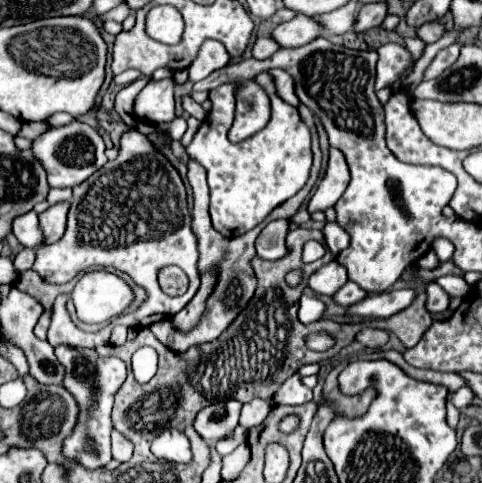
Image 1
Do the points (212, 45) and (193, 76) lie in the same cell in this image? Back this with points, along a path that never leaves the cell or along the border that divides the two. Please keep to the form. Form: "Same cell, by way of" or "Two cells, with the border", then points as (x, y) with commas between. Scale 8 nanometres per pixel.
Same cell, by way of (202, 60)

